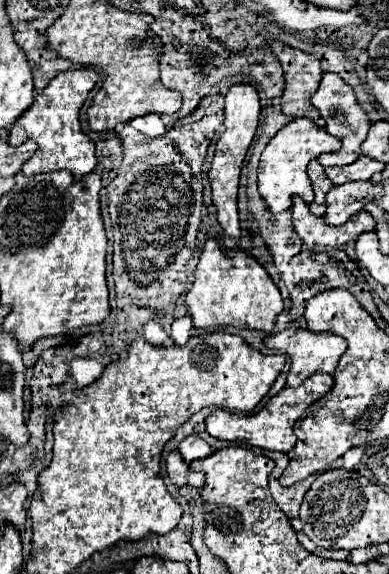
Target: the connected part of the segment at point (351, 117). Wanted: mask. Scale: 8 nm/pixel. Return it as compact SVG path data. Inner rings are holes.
M324 74L320 88L316 90L316 94L312 96L312 104L318 108L318 112L322 114L322 118L326 120L326 130L332 132L332 136L342 140L342 148L338 152L332 154L322 154L318 160L322 166L346 166L358 160L358 156L362 154L360 144L366 140L368 128L370 128L370 118L368 114L362 110L362 106L356 102L356 92L352 86L348 86L338 74Z

